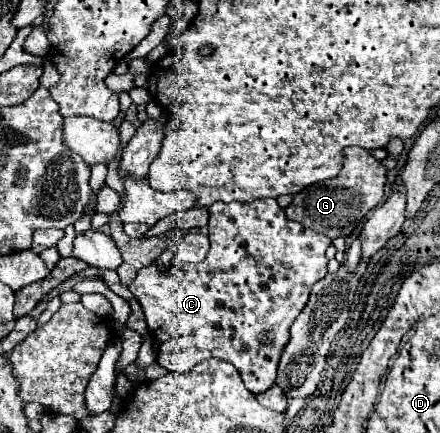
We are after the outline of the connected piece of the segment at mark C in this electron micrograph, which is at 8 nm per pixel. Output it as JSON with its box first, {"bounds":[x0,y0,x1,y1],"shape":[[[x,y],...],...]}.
{"bounds":[130,199,332,393],"shape":[[[256,199],[252,203],[214,203],[208,207],[208,213],[210,213],[210,221],[208,221],[208,237],[210,237],[210,251],[206,255],[204,261],[200,263],[184,263],[184,265],[171,265],[170,269],[160,269],[150,263],[148,267],[140,269],[136,279],[130,283],[130,293],[140,301],[142,309],[144,309],[144,315],[146,315],[146,323],[148,323],[148,329],[152,333],[152,337],[158,341],[158,365],[162,365],[166,371],[172,371],[172,373],[186,373],[190,371],[196,363],[200,363],[202,359],[208,359],[208,357],[216,357],[216,359],[224,359],[224,361],[230,361],[244,385],[248,391],[252,393],[262,393],[266,391],[270,385],[274,385],[274,379],[276,379],[276,367],[278,367],[278,359],[280,359],[280,353],[282,353],[282,347],[286,345],[286,341],[290,339],[290,325],[294,323],[294,319],[300,315],[300,311],[304,309],[306,301],[308,301],[308,295],[310,295],[310,289],[316,281],[320,281],[324,275],[326,275],[326,249],[332,245],[332,239],[314,231],[314,229],[306,229],[302,225],[298,225],[296,221],[290,221],[284,213],[284,209],[276,203],[276,199]]]}

